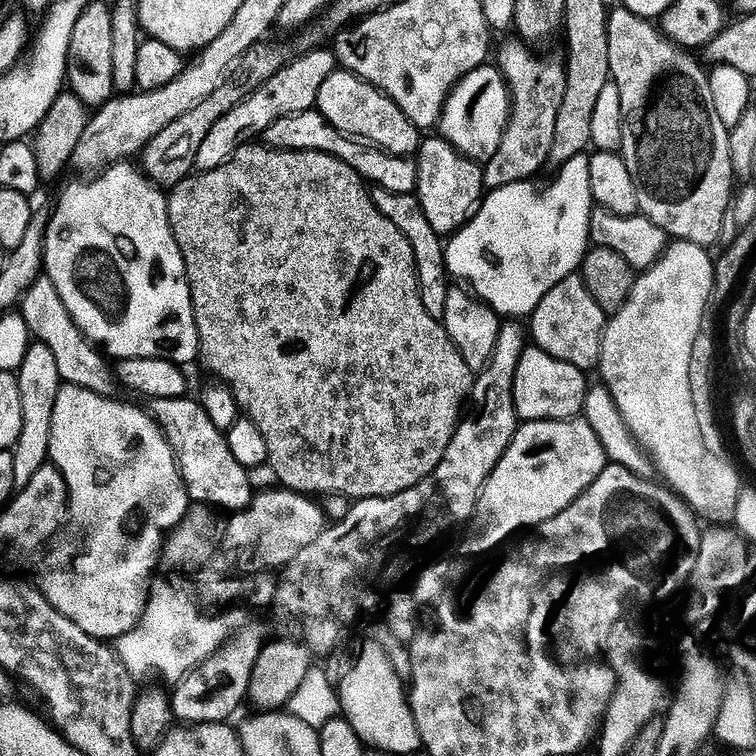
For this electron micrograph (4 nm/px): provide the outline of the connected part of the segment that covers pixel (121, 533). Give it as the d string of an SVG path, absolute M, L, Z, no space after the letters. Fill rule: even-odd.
M71 386L61 387L58 394L58 402L54 406L54 422L52 423L52 437L50 438L50 450L48 451L51 463L55 464L61 474L64 475L64 481L68 487L70 520L74 524L75 531L88 530L94 536L90 536L90 560L88 560L88 574L86 574L86 590L84 594L56 594L56 583L51 579L46 584L46 595L50 603L55 604L57 610L72 619L74 623L92 636L94 639L105 642L115 642L124 636L130 630L134 630L140 625L144 615L149 610L150 596L148 591L152 588L152 579L156 576L156 567L160 564L160 555L164 552L164 543L168 540L168 535L175 533L187 514L190 501L188 492L184 488L184 479L180 476L180 468L176 464L176 455L172 452L172 447L168 444L168 439L164 437L164 431L160 425L147 411L135 408L132 404L123 404L112 396L99 396L85 388L73 388Z

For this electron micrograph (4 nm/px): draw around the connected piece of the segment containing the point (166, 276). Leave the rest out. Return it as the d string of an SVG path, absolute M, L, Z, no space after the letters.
M121 162L103 169L89 184L72 184L60 196L56 204L56 213L51 213L48 231L44 233L44 267L46 279L54 282L58 294L62 294L62 302L66 310L70 310L70 318L83 330L84 335L99 346L109 357L117 361L124 359L164 359L179 366L196 364L200 355L200 335L196 329L196 319L192 309L192 295L186 274L186 262L182 258L182 250L178 250L178 242L172 233L168 217L167 195L153 184L139 167L132 162Z

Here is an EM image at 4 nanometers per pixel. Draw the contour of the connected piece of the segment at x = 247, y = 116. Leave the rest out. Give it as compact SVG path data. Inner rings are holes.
M321 46L313 51L297 55L282 70L278 70L278 74L274 74L274 78L270 78L257 92L253 92L244 103L239 104L232 111L230 119L221 120L218 125L219 130L213 132L210 137L211 146L205 146L200 151L200 157L196 159L196 168L200 172L214 170L218 165L226 163L232 157L233 149L237 147L238 142L249 139L248 132L244 128L234 129L232 137L228 133L232 128L232 122L267 126L273 124L275 120L281 120L287 116L313 111L316 108L318 94L322 90L322 82L326 82L326 78L330 78L330 74L334 74L338 70L335 51L328 49L327 52L326 49L327 47Z

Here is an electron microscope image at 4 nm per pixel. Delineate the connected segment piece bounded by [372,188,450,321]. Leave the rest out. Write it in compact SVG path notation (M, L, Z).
M376 188L372 192L372 200L378 206L380 213L390 222L394 222L394 226L398 226L398 230L402 230L402 234L406 234L406 238L414 250L416 273L420 279L422 306L426 306L426 310L430 310L433 318L443 321L450 277L444 266L445 245L442 243L442 237L430 227L430 222L426 222L426 214L422 214L422 206L415 195L403 196L387 192L384 188Z

